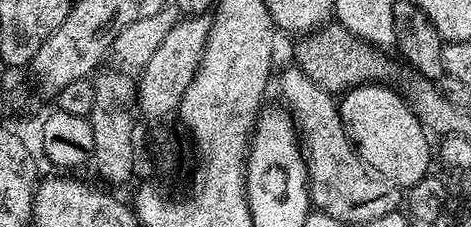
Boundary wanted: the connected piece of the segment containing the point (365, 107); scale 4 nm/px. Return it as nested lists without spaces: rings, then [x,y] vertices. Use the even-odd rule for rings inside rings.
[[[364,83],[361,87],[352,87],[340,96],[339,110],[343,130],[353,142],[359,158],[371,165],[375,173],[383,173],[387,181],[407,189],[430,174],[430,136],[417,120],[417,114],[409,108],[408,102],[398,92],[397,96],[393,89],[392,86],[380,83]]]

